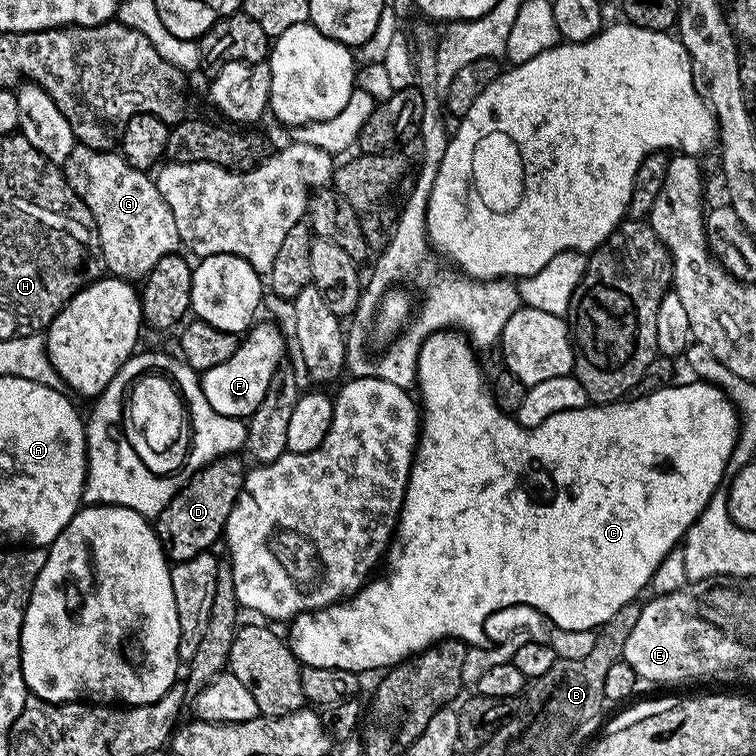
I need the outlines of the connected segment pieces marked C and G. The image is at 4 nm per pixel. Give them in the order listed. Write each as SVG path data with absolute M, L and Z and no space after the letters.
M456 330L430 334L430 338L426 338L420 347L416 363L418 404L422 409L420 435L416 454L412 458L412 469L408 475L404 505L400 511L400 519L396 522L396 535L388 545L386 563L383 565L384 573L380 577L377 575L369 579L351 598L345 598L313 612L303 612L291 621L290 647L301 665L309 668L337 668L365 674L364 672L372 672L375 668L387 670L397 664L403 664L417 652L425 652L440 640L451 638L462 640L469 646L480 646L485 643L484 623L495 612L500 612L503 608L512 608L515 604L537 608L542 615L549 616L558 627L565 628L565 633L568 634L578 630L599 629L607 625L608 621L617 619L621 615L619 612L640 591L645 591L649 587L659 564L670 554L672 548L683 541L698 514L706 510L706 502L710 502L714 493L721 491L723 484L720 483L724 480L724 472L729 471L728 463L736 449L736 437L740 434L740 418L736 405L716 385L707 382L680 385L677 383L649 396L636 396L627 402L566 410L562 414L546 418L546 422L538 426L527 428L519 424L509 413L502 411L494 402L486 383L486 376L484 380L484 372L476 361L476 355L477 349L468 337Z
M77 146L63 161L62 175L69 182L77 180L81 184L78 192L88 199L86 206L100 236L98 250L111 275L129 282L143 278L162 258L173 255L181 247L174 214L170 214L170 206L166 206L155 179L147 171L132 168L119 151Z

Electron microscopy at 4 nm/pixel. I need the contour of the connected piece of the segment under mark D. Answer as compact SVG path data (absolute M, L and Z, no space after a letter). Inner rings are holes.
M236 454L217 456L205 468L200 468L174 494L158 517L158 535L164 551L172 562L189 560L209 551L215 540L224 535L226 522L236 511L238 501L246 488L246 468Z

